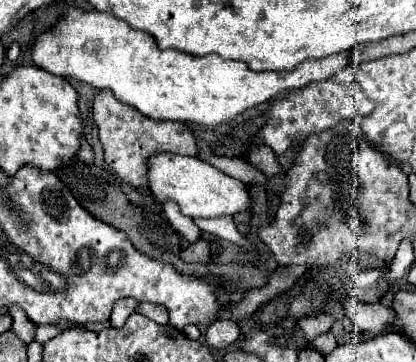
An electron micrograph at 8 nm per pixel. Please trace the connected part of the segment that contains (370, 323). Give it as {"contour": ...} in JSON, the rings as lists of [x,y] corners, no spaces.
{"contour":[[[347,295],[340,303],[354,325],[364,331],[370,331],[376,337],[386,333],[386,325],[392,323],[392,319],[396,315],[390,307],[386,307],[382,303],[364,303],[358,297]]]}

